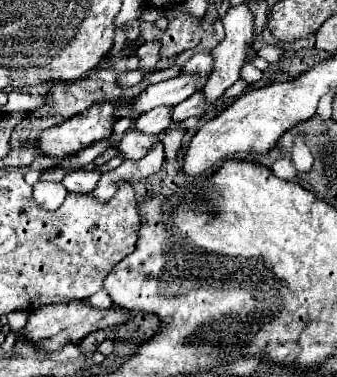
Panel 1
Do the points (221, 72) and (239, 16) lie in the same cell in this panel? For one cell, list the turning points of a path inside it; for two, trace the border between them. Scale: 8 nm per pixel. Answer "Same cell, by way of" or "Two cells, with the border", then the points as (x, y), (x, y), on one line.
Same cell, by way of (224, 60), (236, 46)

